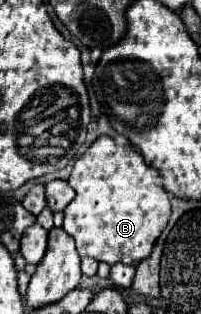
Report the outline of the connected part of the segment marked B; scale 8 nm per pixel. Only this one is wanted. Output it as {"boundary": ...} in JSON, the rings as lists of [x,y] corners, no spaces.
{"boundary":[[[99,137],[87,151],[75,161],[75,167],[69,177],[69,185],[75,189],[75,199],[65,207],[63,229],[77,243],[81,255],[93,257],[103,263],[125,263],[137,265],[147,259],[153,251],[153,245],[171,217],[171,197],[163,191],[159,173],[143,161],[143,155],[133,149],[133,145],[117,145],[111,137]]]}

